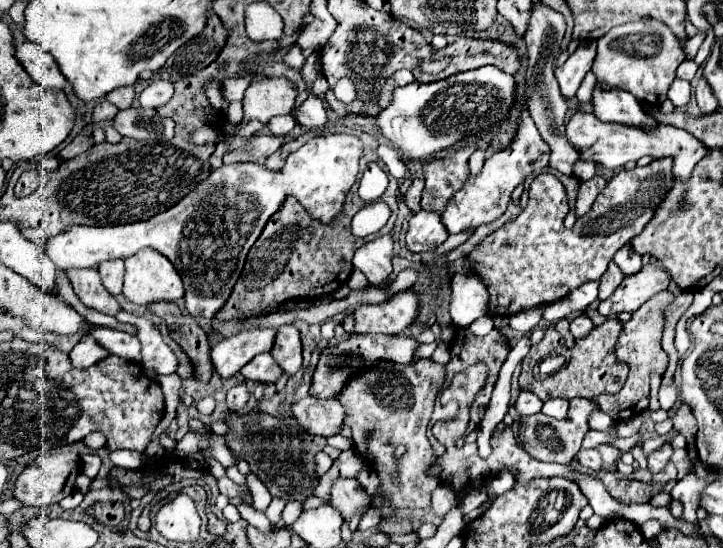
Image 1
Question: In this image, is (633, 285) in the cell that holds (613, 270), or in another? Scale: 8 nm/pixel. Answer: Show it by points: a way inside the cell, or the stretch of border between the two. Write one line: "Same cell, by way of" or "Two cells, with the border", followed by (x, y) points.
Two cells, with the border (600, 301), (607, 300), (616, 291), (616, 288), (620, 286), (622, 280), (625, 277)

